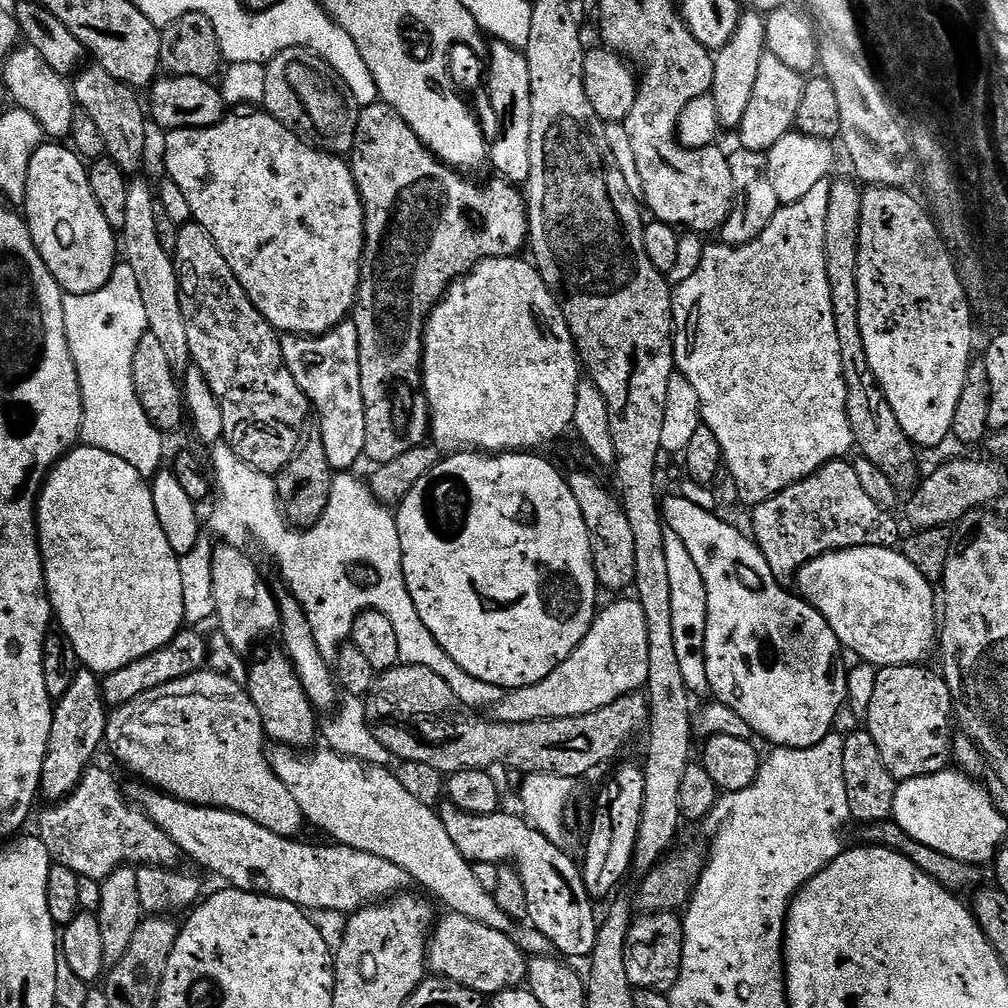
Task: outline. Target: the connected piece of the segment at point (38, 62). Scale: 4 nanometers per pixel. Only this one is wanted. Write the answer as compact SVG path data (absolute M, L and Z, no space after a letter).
M17 46L6 58L2 66L4 72L4 88L12 95L11 103L15 107L26 110L38 118L38 126L42 126L45 137L52 142L64 142L70 137L70 122L74 122L74 114L78 110L76 97L72 94L72 85L58 70L54 70L38 50L27 46Z

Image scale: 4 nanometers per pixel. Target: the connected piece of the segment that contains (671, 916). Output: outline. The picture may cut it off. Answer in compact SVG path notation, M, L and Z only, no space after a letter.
M653 912L644 914L633 923L626 938L626 974L630 974L633 989L648 988L650 991L671 993L678 982L684 949L684 922L676 912Z

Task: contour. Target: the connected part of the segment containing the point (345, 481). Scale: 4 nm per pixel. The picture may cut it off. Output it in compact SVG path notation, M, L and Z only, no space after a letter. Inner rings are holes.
M221 442L211 445L210 452L212 452L212 468L216 471L214 488L215 491L216 488L220 491L220 496L224 499L217 502L216 509L212 512L213 530L220 535L221 541L234 545L244 542L240 540L246 539L247 536L253 536L264 547L265 554L272 556L281 578L284 579L285 586L288 587L285 589L302 606L302 610L308 616L308 625L314 634L314 642L318 642L318 650L325 660L335 661L340 645L351 637L352 627L360 612L381 612L386 614L386 618L390 618L394 631L398 633L398 654L401 664L426 666L426 670L434 670L434 674L438 674L438 678L447 682L450 690L454 690L457 700L461 702L497 695L497 688L466 674L466 670L462 670L458 662L454 662L454 658L450 658L450 654L446 654L446 650L438 646L434 634L426 630L422 618L418 618L418 606L414 606L414 598L410 598L410 590L406 590L399 555L392 554L389 558L388 572L381 574L381 581L375 576L376 556L372 551L376 548L376 539L379 536L391 537L393 535L394 528L389 521L393 519L394 512L391 507L377 500L371 487L365 481L363 484L358 477L352 476L356 474L333 475L330 502L322 518L312 528L301 530L292 527L288 519L284 517L283 510L279 508L280 499L276 493L276 481L269 473L255 472L246 462L242 462L242 458L238 458L238 454L234 454L229 444Z

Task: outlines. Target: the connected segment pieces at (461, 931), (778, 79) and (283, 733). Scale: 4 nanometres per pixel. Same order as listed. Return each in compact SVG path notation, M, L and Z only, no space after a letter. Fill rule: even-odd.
M457 912L445 915L445 917L441 924L439 921L435 925L428 945L426 964L431 971L432 968L436 971L433 973L437 977L465 984L470 990L481 994L495 994L525 983L528 975L528 960L524 951L517 946L515 939L509 933L499 932L490 926L482 926L482 922L474 922Z
M765 54L758 65L758 78L754 81L754 94L750 94L750 106L738 129L739 147L745 152L763 152L767 154L776 142L796 128L796 119L804 97L805 77L790 70L778 58Z
M283 647L255 649L251 657L252 665L248 668L246 691L248 697L254 702L258 714L262 718L265 737L280 746L287 746L297 750L308 750L318 740L318 713L308 701L306 690L292 665L292 659ZM256 656L256 657L255 657Z

